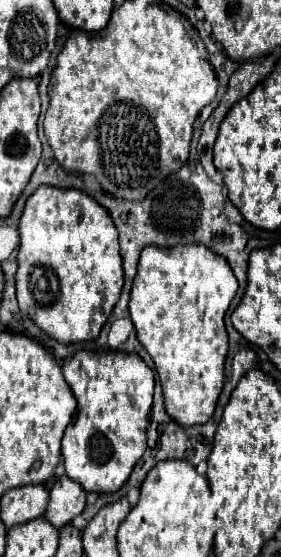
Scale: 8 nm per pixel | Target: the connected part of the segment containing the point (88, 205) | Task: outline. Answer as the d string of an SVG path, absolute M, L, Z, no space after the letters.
M40 185L22 211L16 295L20 311L60 343L92 341L120 299L124 269L110 213L78 189Z

